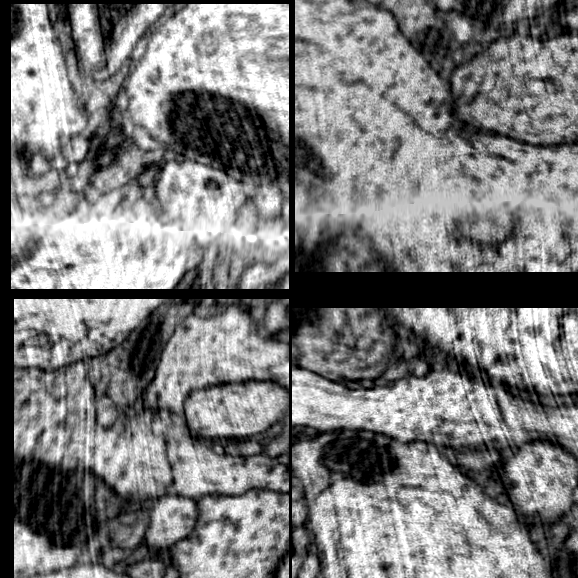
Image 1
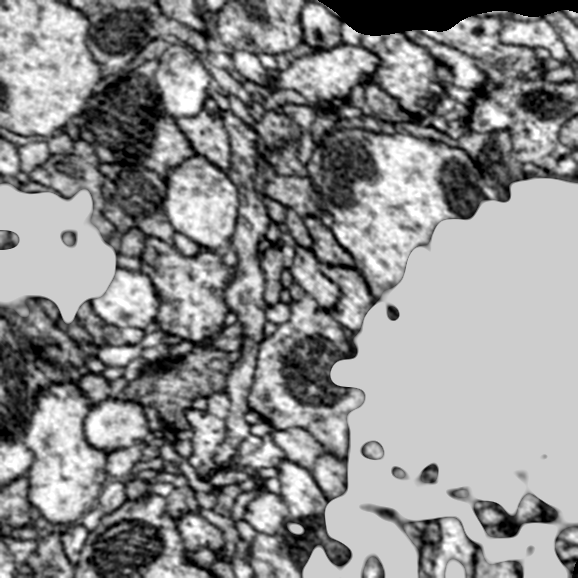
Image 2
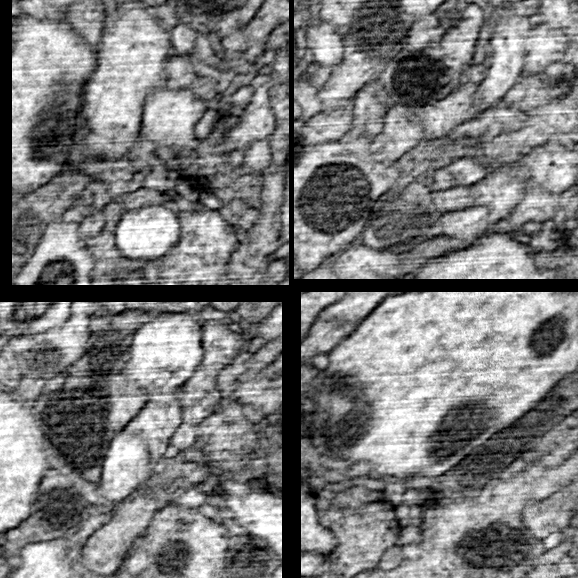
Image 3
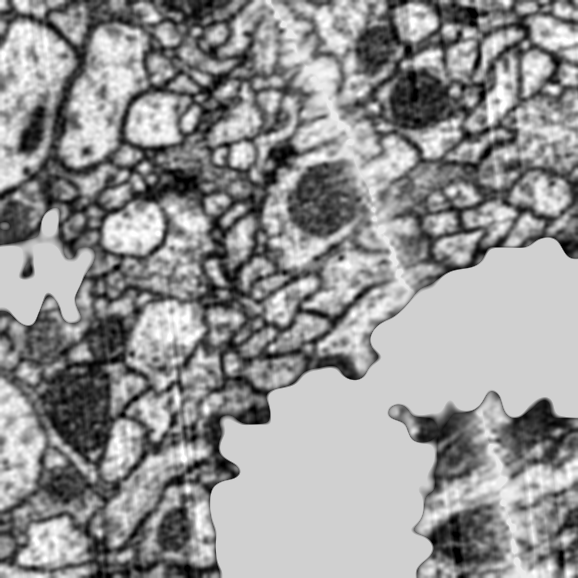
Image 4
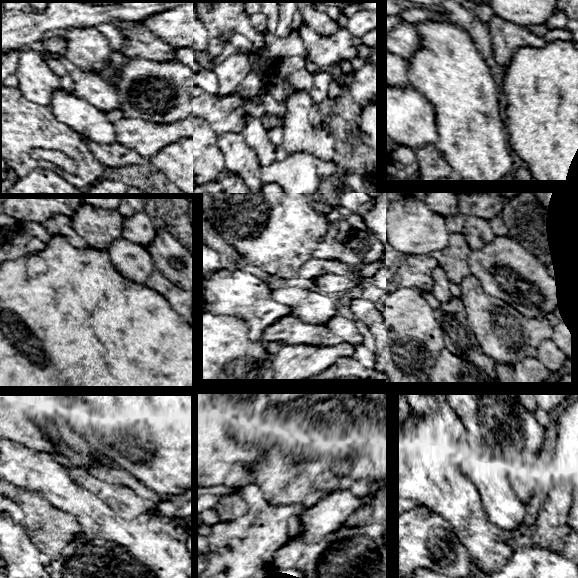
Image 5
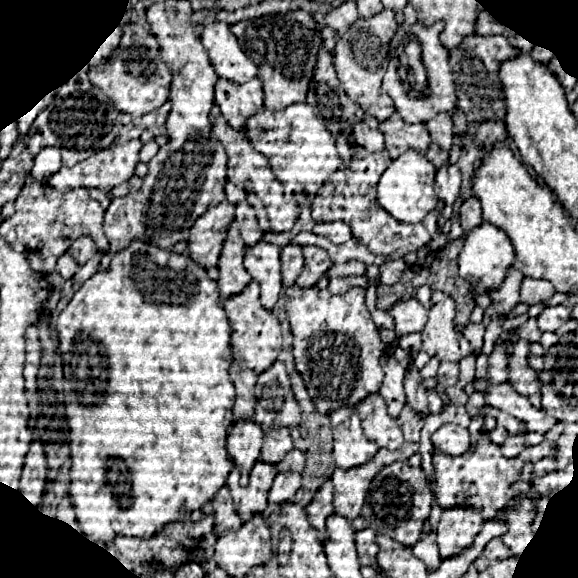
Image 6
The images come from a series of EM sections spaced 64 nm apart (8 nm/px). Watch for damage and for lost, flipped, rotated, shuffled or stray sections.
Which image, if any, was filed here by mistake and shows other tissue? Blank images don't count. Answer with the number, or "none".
1

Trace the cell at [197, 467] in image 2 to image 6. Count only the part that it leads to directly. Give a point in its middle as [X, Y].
[440, 338]

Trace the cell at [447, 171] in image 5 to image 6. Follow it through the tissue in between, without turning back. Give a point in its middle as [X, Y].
[470, 213]

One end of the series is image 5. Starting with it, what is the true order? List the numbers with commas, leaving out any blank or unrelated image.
5, 6, 4, 3, 2

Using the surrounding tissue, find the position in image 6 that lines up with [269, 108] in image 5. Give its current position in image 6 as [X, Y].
[435, 376]

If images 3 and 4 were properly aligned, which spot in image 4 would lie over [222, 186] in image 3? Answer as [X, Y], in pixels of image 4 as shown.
[207, 180]

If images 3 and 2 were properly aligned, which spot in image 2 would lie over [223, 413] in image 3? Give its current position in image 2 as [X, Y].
[267, 157]

